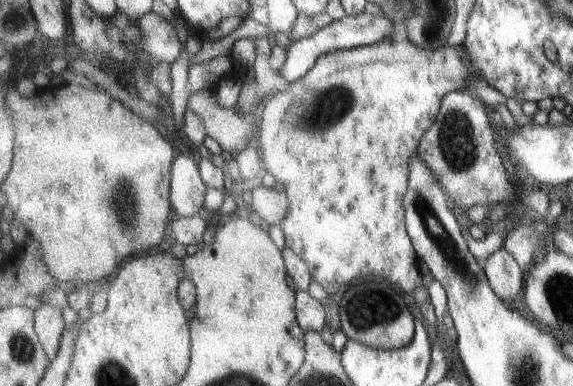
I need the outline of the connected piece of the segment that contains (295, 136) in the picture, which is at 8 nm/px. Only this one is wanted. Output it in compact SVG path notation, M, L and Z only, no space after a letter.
M385 39L380 43L369 45L366 47L357 47L354 49L347 49L342 51L330 52L324 55L321 55L315 66L311 68L311 70L299 80L296 80L294 83L290 83L290 86L286 91L283 92L275 92L275 95L265 104L263 111L258 118L256 119L256 136L259 138L260 150L262 155L262 160L264 162L265 171L269 172L277 181L281 182L285 186L285 191L288 194L290 200L290 211L288 217L283 220L280 224L280 228L282 232L285 234L285 246L291 248L295 254L298 254L308 265L312 274L312 277L319 283L321 286L325 287L325 290L328 294L337 294L339 290L341 290L341 295L343 293L343 288L345 286L350 286L351 282L357 282L357 280L361 280L361 278L383 278L386 279L387 282L391 282L395 284L399 288L399 290L403 290L405 292L414 293L417 288L421 288L423 286L423 275L419 270L419 256L416 248L414 247L412 237L409 236L408 228L406 225L406 210L403 210L403 196L405 196L408 192L408 184L410 179L410 160L417 152L420 146L420 140L425 136L425 133L435 124L437 117L440 115L440 108L442 105L442 100L448 94L457 92L457 91L469 91L473 93L473 89L469 84L471 82L475 82L475 80L480 80L487 84L487 80L482 73L482 70L475 64L472 63L470 59L469 51L465 48L465 46L457 46L457 45L445 45L444 47L438 49L424 49L420 46L417 46L412 40L404 39L397 41L390 41L389 39Z

